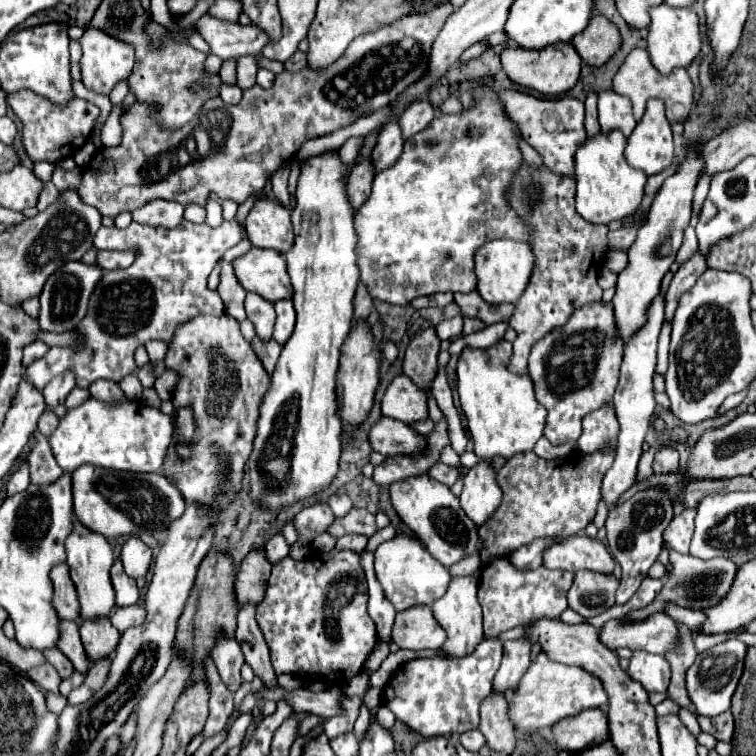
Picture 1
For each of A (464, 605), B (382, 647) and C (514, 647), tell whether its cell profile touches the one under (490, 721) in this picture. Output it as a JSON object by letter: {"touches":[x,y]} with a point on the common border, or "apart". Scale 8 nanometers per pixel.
{"A":"apart","B":"apart","C":{"touches":[497,691]}}

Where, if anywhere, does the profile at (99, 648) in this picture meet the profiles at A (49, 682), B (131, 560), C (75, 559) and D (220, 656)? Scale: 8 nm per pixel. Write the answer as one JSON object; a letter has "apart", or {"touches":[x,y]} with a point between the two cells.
{"A":"apart","B":"apart","C":{"touches":[95,620]},"D":"apart"}

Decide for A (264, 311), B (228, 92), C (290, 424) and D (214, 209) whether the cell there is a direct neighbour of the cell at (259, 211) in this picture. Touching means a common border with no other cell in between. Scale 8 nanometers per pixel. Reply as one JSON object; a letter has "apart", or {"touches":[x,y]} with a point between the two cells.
{"A":"apart","B":"apart","C":{"touches":[293,232]},"D":"apart"}

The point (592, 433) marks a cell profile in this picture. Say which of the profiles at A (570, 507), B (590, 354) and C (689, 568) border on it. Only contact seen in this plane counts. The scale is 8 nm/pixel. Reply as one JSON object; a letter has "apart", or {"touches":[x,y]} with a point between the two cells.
{"A":{"touches":[595,452]},"B":{"touches":[587,415]},"C":"apart"}

